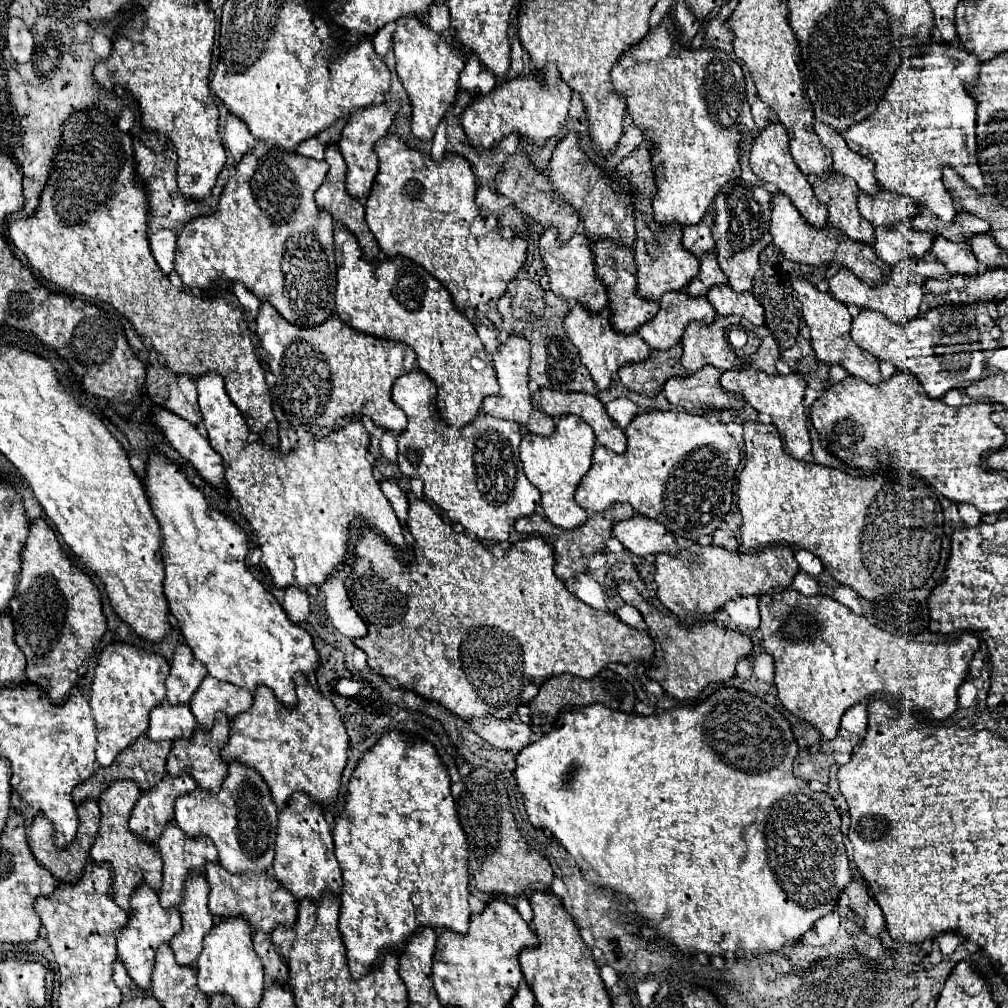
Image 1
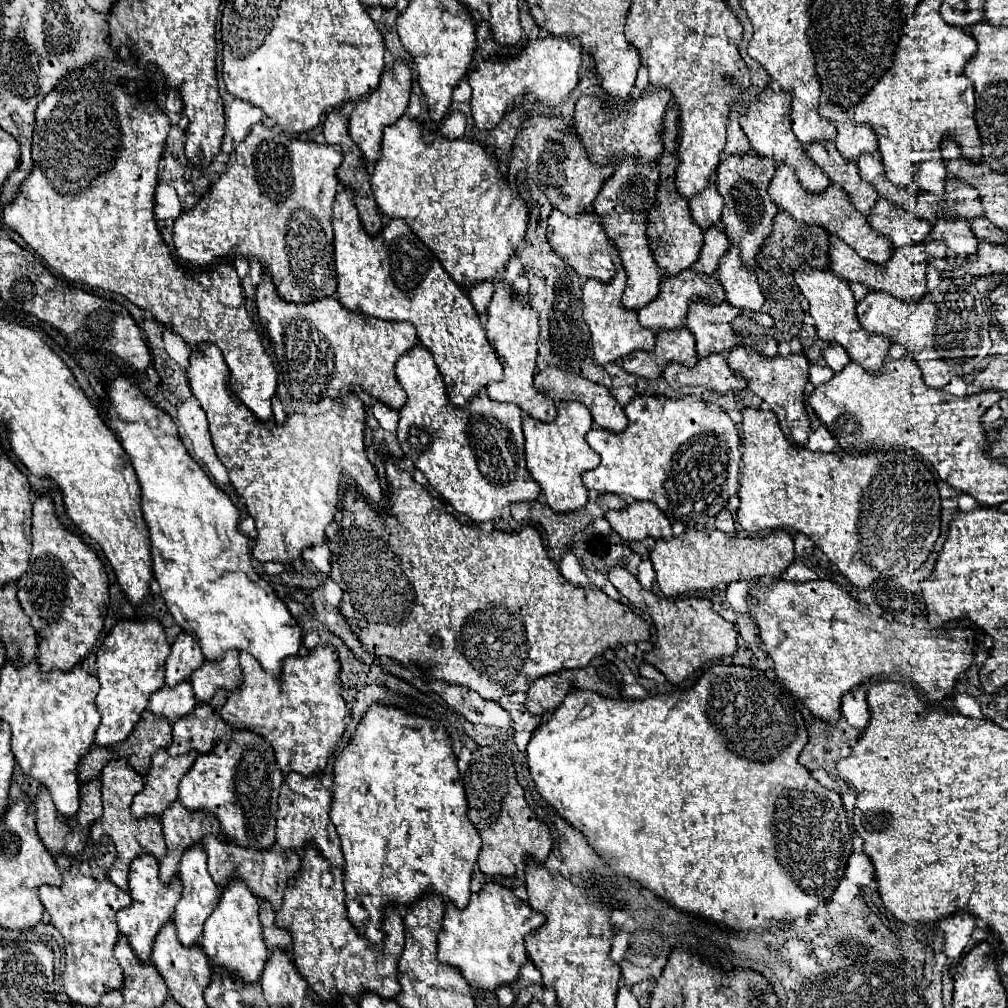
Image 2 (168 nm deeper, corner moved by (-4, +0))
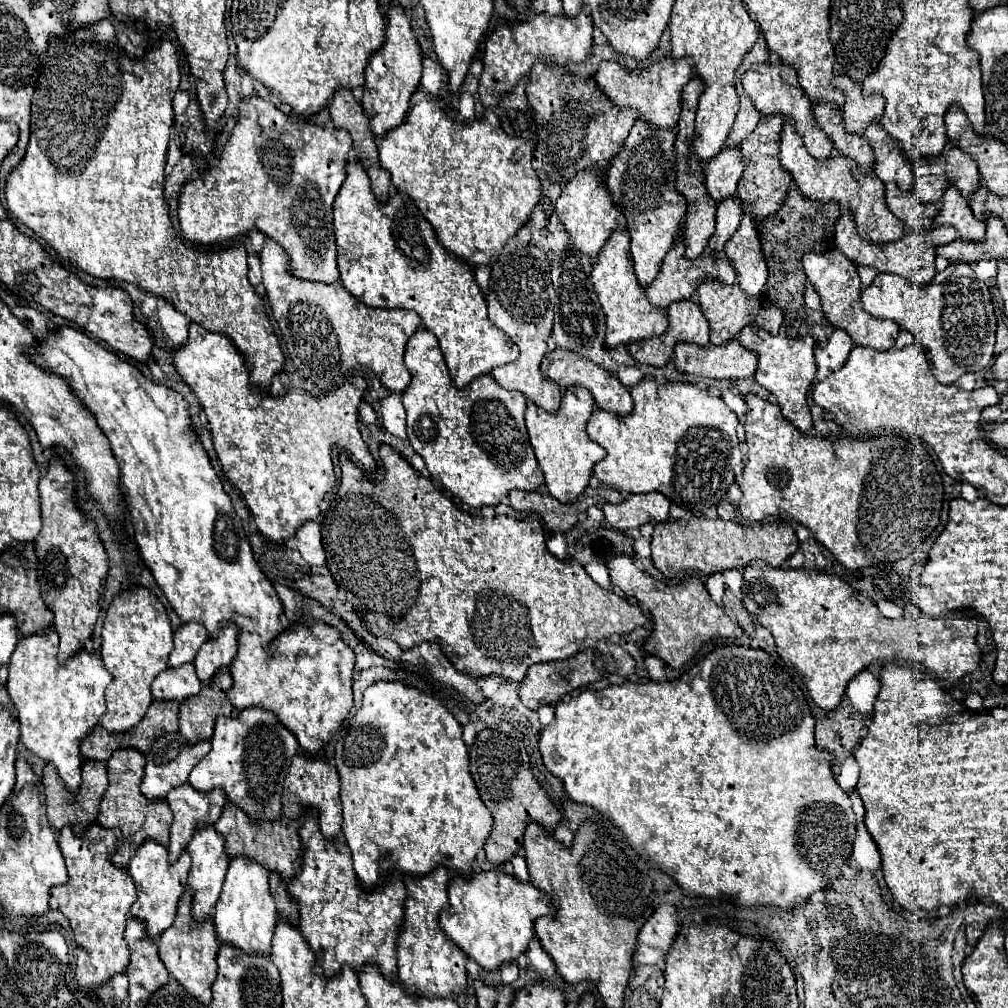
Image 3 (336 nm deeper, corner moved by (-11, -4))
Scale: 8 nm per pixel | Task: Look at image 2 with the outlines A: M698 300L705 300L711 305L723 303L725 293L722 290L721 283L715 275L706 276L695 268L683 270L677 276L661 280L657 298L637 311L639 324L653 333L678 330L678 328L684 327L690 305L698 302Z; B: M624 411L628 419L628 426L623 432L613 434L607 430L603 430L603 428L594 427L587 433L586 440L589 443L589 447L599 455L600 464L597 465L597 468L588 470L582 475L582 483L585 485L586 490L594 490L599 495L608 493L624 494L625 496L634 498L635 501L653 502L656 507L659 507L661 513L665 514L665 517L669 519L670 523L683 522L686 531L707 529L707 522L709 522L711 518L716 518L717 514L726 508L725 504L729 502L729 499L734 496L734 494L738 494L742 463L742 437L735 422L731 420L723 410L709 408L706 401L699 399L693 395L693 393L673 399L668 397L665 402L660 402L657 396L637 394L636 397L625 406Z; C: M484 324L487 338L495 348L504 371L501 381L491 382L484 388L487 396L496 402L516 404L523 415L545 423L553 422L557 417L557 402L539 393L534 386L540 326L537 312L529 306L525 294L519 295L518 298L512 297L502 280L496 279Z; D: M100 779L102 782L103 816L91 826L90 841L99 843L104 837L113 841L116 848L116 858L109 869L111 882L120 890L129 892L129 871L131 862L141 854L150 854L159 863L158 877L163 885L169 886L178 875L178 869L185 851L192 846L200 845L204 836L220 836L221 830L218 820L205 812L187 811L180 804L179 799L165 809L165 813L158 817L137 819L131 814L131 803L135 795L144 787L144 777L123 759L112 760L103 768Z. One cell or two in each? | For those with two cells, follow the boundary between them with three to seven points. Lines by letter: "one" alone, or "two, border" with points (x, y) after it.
A: one
B: one
C: one
D: two, border (159, 818), (161, 833), (166, 846), (166, 853), (160, 860)

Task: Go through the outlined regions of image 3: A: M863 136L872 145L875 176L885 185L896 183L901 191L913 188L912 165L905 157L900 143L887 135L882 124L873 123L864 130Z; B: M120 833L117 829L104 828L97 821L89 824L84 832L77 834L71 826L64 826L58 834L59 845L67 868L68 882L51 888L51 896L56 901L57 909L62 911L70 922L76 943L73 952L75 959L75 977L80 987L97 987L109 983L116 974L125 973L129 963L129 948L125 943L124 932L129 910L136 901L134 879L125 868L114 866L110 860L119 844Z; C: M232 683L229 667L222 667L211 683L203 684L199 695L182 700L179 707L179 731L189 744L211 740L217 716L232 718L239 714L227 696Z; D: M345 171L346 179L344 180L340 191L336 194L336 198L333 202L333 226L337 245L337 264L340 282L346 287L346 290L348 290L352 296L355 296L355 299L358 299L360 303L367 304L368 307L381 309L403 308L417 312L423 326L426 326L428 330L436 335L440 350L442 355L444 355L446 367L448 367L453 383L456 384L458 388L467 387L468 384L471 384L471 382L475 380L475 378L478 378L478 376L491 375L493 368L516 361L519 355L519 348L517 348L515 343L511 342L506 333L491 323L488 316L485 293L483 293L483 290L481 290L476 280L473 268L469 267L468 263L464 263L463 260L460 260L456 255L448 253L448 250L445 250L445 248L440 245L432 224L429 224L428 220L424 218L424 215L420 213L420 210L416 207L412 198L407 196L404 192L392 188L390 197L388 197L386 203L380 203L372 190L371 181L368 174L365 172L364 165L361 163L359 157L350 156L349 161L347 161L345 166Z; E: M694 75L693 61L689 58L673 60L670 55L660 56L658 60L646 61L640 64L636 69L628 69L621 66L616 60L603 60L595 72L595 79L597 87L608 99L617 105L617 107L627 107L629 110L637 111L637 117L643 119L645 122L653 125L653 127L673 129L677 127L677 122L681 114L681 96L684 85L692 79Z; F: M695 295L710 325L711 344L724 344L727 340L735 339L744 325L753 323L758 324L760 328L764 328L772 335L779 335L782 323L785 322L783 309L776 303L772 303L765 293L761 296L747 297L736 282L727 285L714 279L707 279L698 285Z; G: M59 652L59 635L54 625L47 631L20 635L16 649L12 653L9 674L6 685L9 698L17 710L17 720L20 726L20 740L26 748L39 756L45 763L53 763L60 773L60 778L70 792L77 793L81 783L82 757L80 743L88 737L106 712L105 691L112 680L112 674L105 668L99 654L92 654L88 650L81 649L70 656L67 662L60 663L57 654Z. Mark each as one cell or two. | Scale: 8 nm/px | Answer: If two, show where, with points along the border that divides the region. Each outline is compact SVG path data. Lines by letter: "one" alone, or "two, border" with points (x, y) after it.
A: one
B: one
C: one
D: one
E: one
F: one
G: one

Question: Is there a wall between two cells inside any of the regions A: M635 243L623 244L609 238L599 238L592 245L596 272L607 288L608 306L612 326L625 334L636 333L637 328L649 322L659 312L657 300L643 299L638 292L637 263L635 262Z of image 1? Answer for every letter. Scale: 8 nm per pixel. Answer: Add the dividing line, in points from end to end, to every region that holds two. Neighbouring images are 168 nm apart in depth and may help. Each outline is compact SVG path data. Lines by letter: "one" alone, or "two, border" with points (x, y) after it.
A: one

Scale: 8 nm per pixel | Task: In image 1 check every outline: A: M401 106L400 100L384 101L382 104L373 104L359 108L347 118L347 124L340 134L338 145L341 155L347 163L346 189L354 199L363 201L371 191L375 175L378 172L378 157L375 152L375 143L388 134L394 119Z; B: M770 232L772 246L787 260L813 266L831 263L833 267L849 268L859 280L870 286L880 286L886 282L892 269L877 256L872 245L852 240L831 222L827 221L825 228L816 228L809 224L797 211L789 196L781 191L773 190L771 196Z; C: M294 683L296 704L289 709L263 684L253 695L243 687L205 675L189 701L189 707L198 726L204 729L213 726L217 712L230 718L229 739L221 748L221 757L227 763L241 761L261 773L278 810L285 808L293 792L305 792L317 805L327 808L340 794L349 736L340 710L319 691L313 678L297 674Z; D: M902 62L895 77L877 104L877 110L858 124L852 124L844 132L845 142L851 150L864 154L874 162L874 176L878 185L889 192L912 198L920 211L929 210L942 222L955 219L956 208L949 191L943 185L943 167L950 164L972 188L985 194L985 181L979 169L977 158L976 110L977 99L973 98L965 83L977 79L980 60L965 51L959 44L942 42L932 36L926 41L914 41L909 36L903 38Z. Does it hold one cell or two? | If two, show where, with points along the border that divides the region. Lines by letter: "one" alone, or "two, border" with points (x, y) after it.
A: one
B: one
C: two, border (253, 695), (250, 706), (230, 719)
D: one

